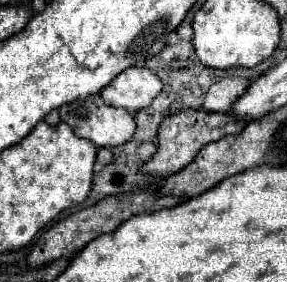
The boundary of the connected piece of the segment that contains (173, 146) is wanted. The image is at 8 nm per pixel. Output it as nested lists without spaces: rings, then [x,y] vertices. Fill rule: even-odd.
[[[204,109],[178,111],[176,115],[162,121],[160,133],[158,133],[158,151],[148,163],[144,163],[142,171],[148,175],[156,175],[156,177],[166,177],[168,173],[178,173],[196,157],[196,153],[204,145],[218,141],[224,135],[240,133],[246,127],[246,123],[248,123],[248,119],[236,119],[232,113],[208,113]]]

